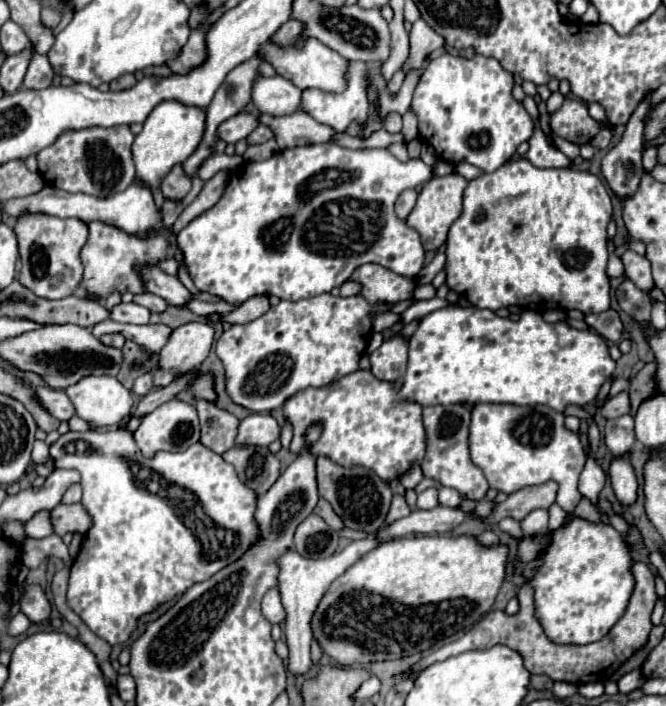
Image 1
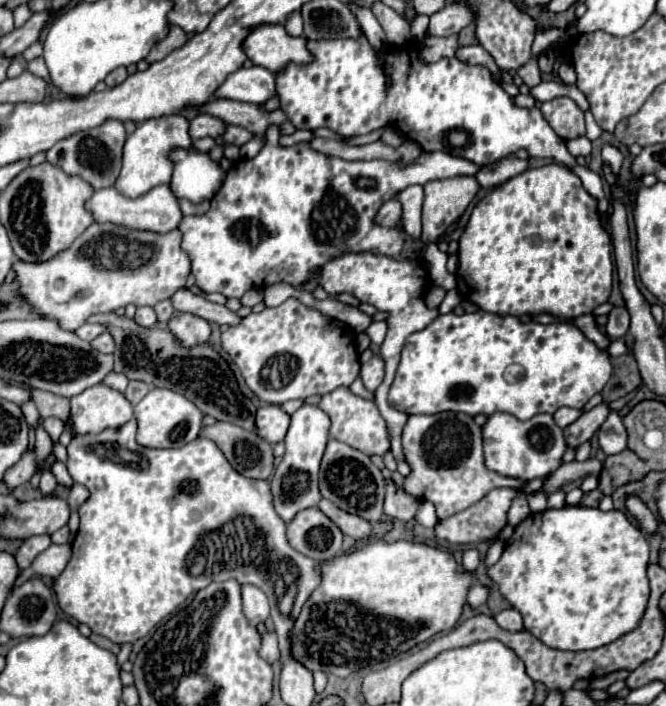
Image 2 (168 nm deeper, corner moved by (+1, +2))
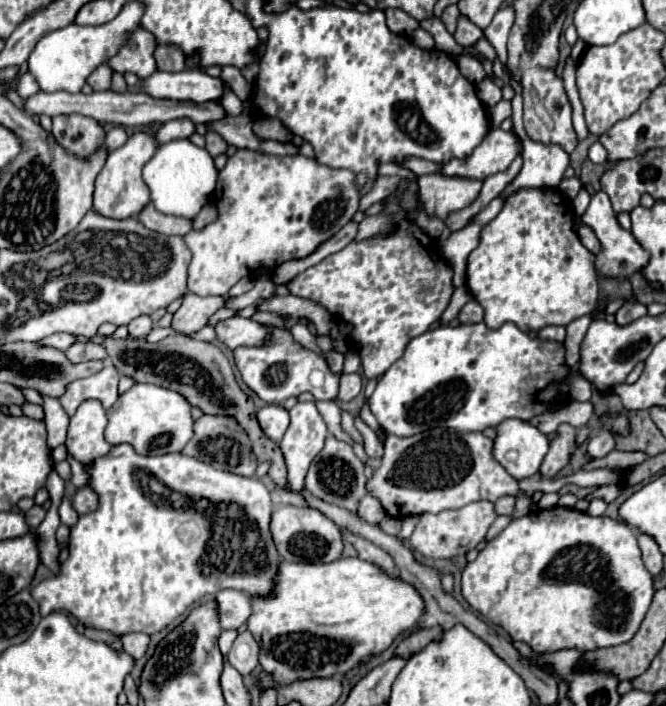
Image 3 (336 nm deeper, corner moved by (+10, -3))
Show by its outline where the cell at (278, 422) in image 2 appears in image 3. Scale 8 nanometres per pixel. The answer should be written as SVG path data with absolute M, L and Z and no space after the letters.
M269 404L269 406L261 408L257 414L257 420L259 420L263 432L269 438L273 438L275 442L279 442L289 428L289 412L281 404Z

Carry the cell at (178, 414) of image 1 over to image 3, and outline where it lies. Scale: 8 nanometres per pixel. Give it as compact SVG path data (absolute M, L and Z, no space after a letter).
M135 382L109 408L107 418L109 418L109 424L105 428L105 440L111 446L123 444L123 442L131 444L137 450L137 454L143 454L143 456L181 452L193 434L189 402L177 390L169 390L157 384Z

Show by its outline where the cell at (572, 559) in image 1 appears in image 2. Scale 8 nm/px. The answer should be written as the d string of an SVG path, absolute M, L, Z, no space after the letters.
M566 505L562 509L528 515L514 529L500 561L490 567L488 573L500 585L500 593L510 605L522 613L526 631L552 649L582 651L608 645L638 625L650 595L646 577L648 553L644 533L634 527L624 513L616 509L604 513L600 509Z

